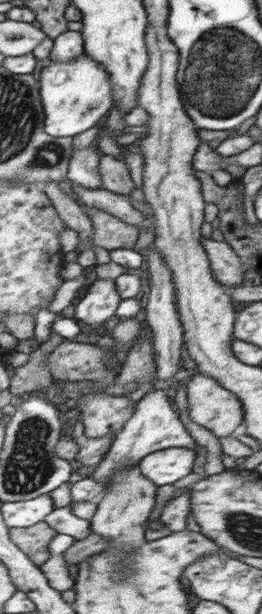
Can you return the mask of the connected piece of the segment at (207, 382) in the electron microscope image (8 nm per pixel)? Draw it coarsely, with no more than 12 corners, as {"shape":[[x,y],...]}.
{"shape":[[199,373],[186,383],[190,418],[217,438],[243,422],[240,400]]}

